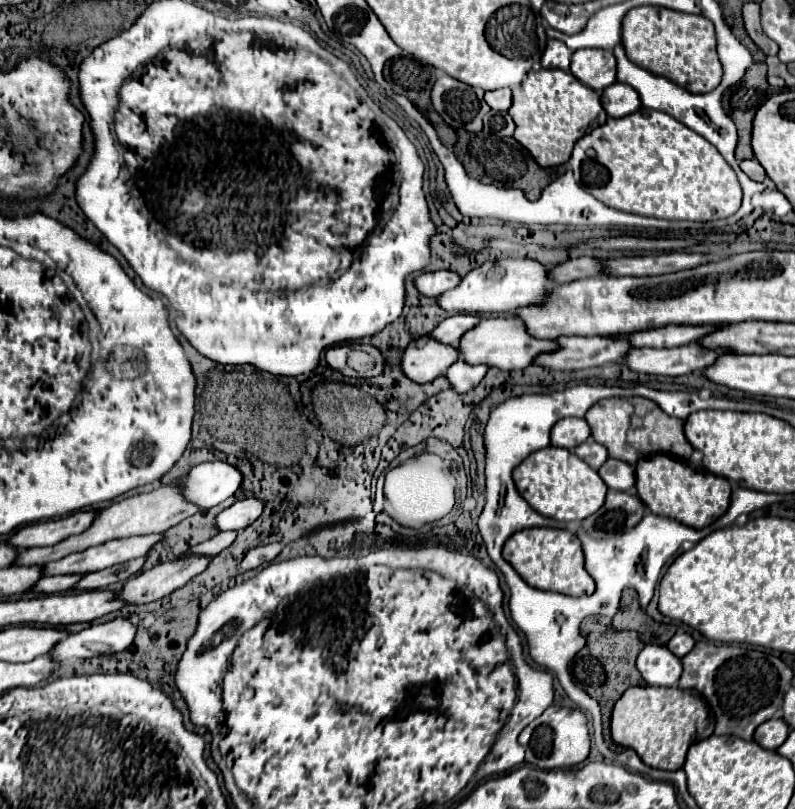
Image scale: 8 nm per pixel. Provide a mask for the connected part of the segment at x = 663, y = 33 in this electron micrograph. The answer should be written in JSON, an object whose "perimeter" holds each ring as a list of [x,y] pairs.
{"perimeter":[[[637,6],[623,18],[621,44],[631,62],[657,76],[669,78],[693,94],[715,90],[721,82],[723,72],[715,50],[715,30],[711,20],[705,16],[667,10],[661,6]]]}

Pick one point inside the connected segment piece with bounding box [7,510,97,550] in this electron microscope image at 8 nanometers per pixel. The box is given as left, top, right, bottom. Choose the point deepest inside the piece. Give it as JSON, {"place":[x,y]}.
{"place":[48,533]}

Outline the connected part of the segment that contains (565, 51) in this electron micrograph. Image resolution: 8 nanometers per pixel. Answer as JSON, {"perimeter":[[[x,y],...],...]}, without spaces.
{"perimeter":[[[547,40],[547,48],[541,56],[543,68],[569,70],[569,60],[571,60],[571,50],[561,40]]]}

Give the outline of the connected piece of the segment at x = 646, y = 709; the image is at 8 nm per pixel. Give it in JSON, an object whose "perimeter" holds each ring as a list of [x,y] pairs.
{"perimeter":[[[633,686],[615,702],[611,716],[611,738],[615,744],[633,748],[651,768],[679,770],[691,744],[713,734],[715,720],[705,710],[705,702],[693,690]]]}

